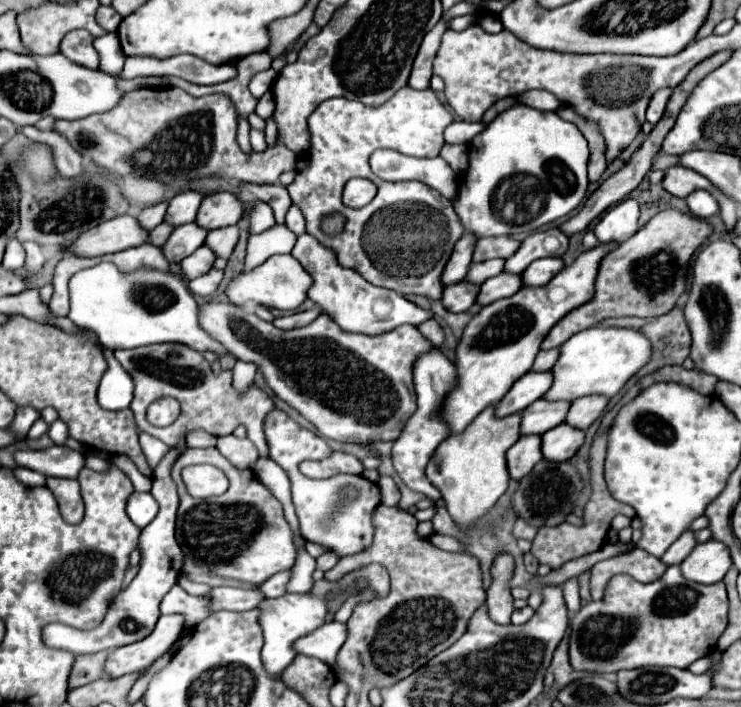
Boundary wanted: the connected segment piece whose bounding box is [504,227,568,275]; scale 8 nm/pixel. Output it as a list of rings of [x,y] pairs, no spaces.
[[[556,227],[532,233],[522,241],[520,249],[510,259],[506,259],[504,271],[520,275],[532,261],[542,257],[562,257],[566,249],[568,249],[568,237]]]

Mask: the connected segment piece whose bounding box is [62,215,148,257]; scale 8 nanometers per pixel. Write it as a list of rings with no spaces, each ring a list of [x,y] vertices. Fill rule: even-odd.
[[[132,215],[114,217],[88,229],[72,243],[66,243],[62,249],[66,255],[76,257],[98,257],[106,253],[116,253],[128,247],[136,247],[146,243],[148,231],[144,231]]]

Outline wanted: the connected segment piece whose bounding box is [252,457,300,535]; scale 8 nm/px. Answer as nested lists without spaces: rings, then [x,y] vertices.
[[[260,457],[260,459],[256,461],[256,465],[254,465],[252,471],[254,471],[256,479],[258,479],[264,487],[268,487],[268,489],[272,491],[272,495],[282,503],[284,515],[286,515],[292,531],[294,531],[296,535],[300,535],[300,533],[298,533],[298,519],[296,519],[296,515],[294,515],[294,505],[292,505],[292,501],[290,501],[290,483],[288,483],[286,473],[284,473],[282,469],[278,469],[278,465],[276,465],[270,457]]]

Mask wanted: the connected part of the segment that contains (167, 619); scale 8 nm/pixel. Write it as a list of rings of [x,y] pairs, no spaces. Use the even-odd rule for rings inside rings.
[[[162,615],[156,623],[156,629],[146,639],[118,647],[108,653],[102,669],[104,679],[118,679],[122,675],[146,669],[150,663],[154,663],[160,655],[168,651],[168,647],[180,637],[182,627],[182,615]]]

